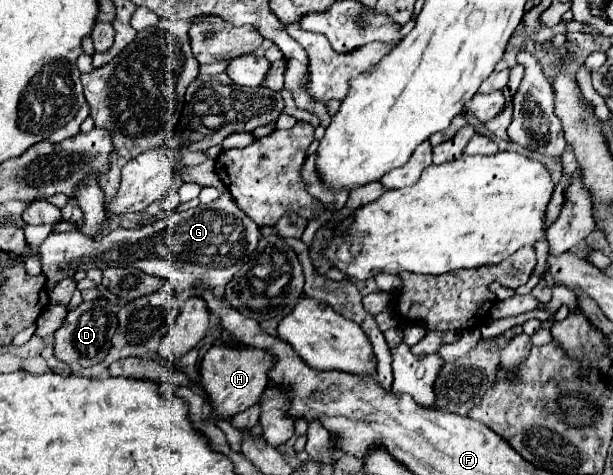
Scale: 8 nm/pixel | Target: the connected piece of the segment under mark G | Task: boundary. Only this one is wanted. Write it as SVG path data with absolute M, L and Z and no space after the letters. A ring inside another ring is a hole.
M224 190L218 200L200 204L196 208L174 212L164 220L134 230L116 228L100 240L84 236L80 230L50 234L42 246L42 274L48 278L48 288L66 276L74 276L76 268L106 270L110 266L138 268L146 274L164 278L174 294L196 294L202 286L208 290L224 288L242 268L242 254L250 254L250 246L256 244L258 228Z

